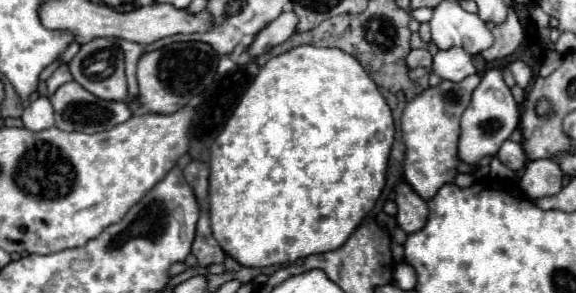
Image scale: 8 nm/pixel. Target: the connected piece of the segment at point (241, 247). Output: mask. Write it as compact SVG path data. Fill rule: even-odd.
M299 45L287 53L271 57L257 73L249 89L245 91L243 99L239 101L237 109L233 111L229 123L215 139L211 147L211 175L209 175L209 209L211 209L211 231L213 237L219 241L223 251L231 255L245 267L271 267L271 265L285 265L295 263L297 259L335 251L349 239L349 235L361 225L365 215L377 203L383 185L385 185L385 171L389 161L389 151L395 137L395 125L391 117L391 109L383 95L379 93L373 79L361 67L361 63L341 51L341 49L327 49L327 47L313 47L313 45Z

